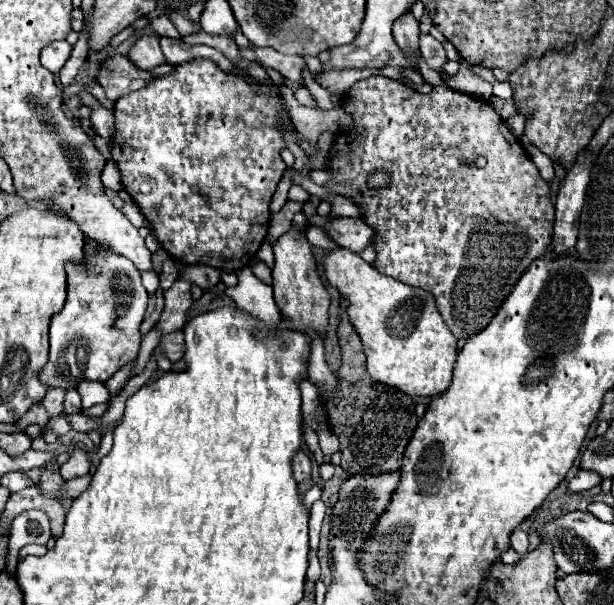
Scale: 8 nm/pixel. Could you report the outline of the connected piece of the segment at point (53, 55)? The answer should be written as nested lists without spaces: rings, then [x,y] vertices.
[[[62,40],[62,42],[50,42],[44,50],[42,50],[42,66],[48,68],[52,74],[58,74],[62,70],[62,66],[66,64],[66,60],[70,58],[70,52],[72,52],[72,46]]]

